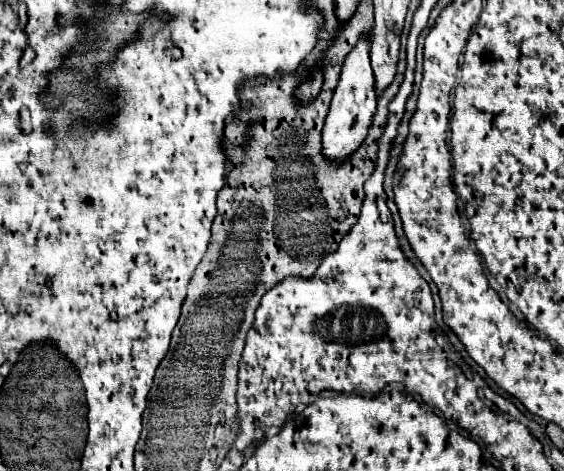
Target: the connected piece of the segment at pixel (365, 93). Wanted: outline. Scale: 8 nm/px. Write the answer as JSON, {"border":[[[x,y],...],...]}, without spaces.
{"border":[[[361,34],[355,44],[355,50],[351,50],[343,62],[339,84],[331,100],[331,110],[325,118],[323,154],[327,154],[327,158],[335,158],[337,162],[347,158],[351,150],[361,146],[363,138],[367,136],[367,128],[371,126],[371,118],[375,114],[377,94],[375,94],[375,76],[371,70],[369,50],[371,50],[371,38],[367,38],[367,34]]]}

